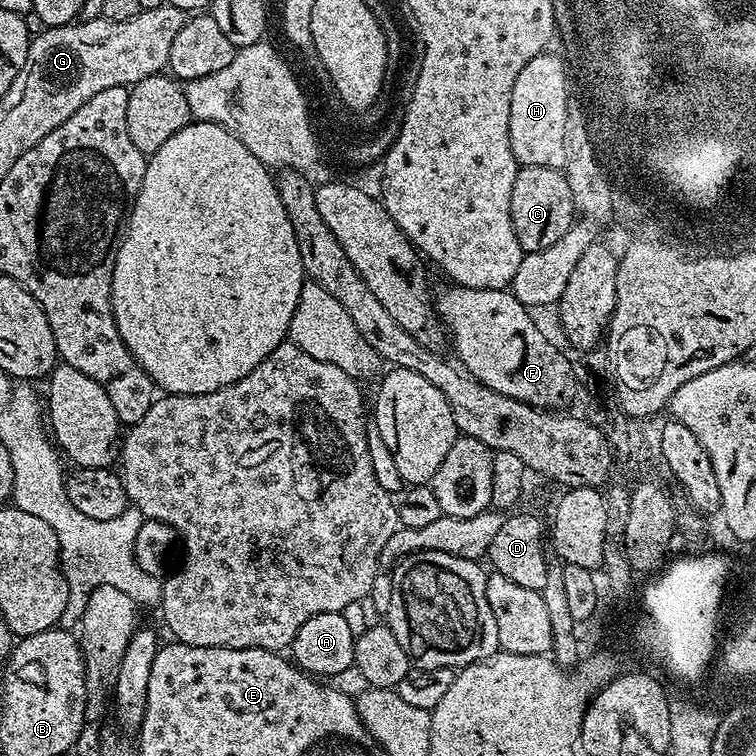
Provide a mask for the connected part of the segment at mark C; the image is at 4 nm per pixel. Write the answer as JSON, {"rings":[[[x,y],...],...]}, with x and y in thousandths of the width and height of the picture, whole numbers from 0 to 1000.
{"rings":[[[722,220],[684,221],[680,251],[675,251],[675,294],[680,294],[680,310],[685,310],[685,320],[693,327],[694,335],[721,331],[730,325],[754,304],[763,286],[759,257],[754,257],[754,241],[742,224]]]}

